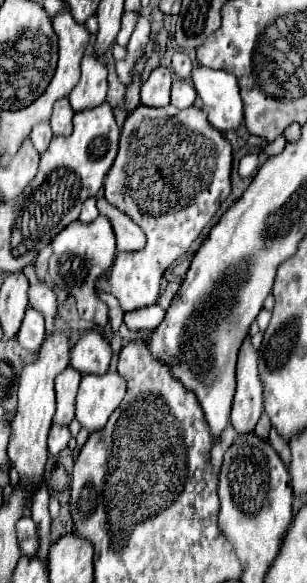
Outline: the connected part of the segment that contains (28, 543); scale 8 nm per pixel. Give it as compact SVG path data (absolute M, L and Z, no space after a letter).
M22 517L16 525L18 529L18 541L20 541L20 549L22 555L26 557L34 557L38 553L38 529L32 523L30 517Z

